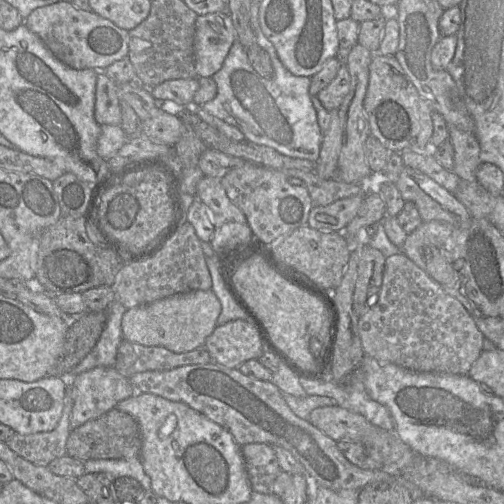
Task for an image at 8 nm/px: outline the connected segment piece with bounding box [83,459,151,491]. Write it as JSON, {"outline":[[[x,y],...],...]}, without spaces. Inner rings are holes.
{"outline":[[[89,459],[83,462],[85,473],[104,473],[111,480],[131,477],[140,483],[144,491],[151,491],[150,478],[144,472],[140,459]]]}

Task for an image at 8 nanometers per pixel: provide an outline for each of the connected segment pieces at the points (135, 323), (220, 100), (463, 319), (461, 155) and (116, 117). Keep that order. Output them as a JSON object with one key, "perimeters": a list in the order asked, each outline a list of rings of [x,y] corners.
{"perimeters":[[[[193,290],[127,309],[121,329],[123,339],[143,346],[164,347],[174,353],[190,352],[202,347],[216,328],[222,306],[210,290]]],[[[252,2],[250,5],[251,27],[257,44],[270,56],[275,70],[274,77],[266,79],[256,72],[248,60],[245,48],[236,38],[222,68],[212,76],[217,85],[215,98],[192,107],[200,107],[208,114],[235,126],[249,142],[270,147],[287,157],[315,163],[319,157],[323,133],[309,93],[311,78],[295,76],[281,63],[275,47],[261,30],[259,4]]],[[[403,253],[386,258],[378,302],[358,321],[366,355],[417,372],[467,375],[483,351],[484,335],[466,308]]],[[[449,126],[449,140],[454,149],[453,172],[462,180],[477,182],[476,172],[482,162],[475,133]]],[[[104,71],[97,72],[94,118],[99,125],[120,126],[122,121],[117,84]]]]}

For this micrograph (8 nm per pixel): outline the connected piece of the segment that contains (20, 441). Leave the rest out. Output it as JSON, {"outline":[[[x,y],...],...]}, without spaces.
{"outline":[[[67,381],[64,409],[58,424],[52,431],[28,435],[15,433],[4,443],[17,455],[38,466],[47,466],[52,460],[66,455],[73,402],[72,388]]]}

